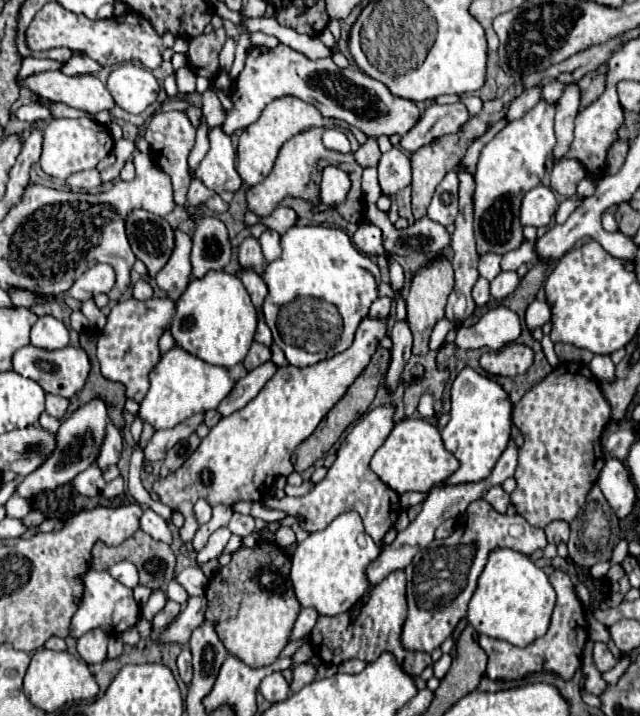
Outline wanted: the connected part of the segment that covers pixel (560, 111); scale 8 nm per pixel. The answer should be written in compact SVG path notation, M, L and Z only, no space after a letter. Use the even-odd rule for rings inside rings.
M576 83L572 85L566 85L564 89L564 95L558 99L556 103L556 123L554 123L554 129L556 129L556 147L554 147L554 153L552 157L554 159L560 159L570 143L572 143L572 129L574 129L574 117L580 109L580 89Z

